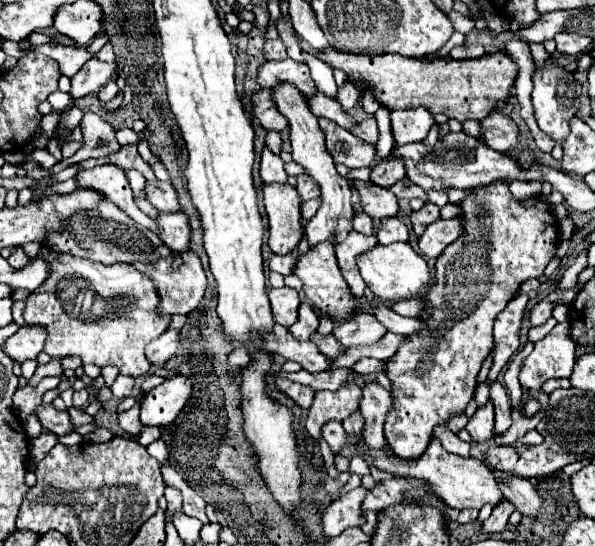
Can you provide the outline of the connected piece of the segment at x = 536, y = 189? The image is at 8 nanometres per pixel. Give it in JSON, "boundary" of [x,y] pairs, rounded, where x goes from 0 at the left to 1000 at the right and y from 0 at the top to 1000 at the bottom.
{"boundary":[[[866,330],[859,341],[859,352],[866,355],[866,359],[899,359],[899,355],[906,355],[909,352],[909,337],[906,333],[879,333],[879,330]]]}

